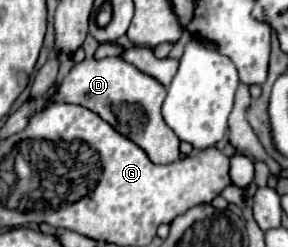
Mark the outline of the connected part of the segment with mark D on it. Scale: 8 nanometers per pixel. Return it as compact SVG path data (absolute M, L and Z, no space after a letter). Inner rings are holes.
M91 56L75 64L71 72L63 78L63 82L57 84L55 90L41 100L41 104L45 108L53 102L67 102L89 108L105 122L109 122L121 136L129 138L139 148L143 148L153 164L171 164L177 160L177 156L181 156L181 152L179 152L179 138L173 134L173 130L169 130L169 126L161 116L163 100L165 100L165 86L161 86L153 76L141 72L131 62L119 56L103 60Z

